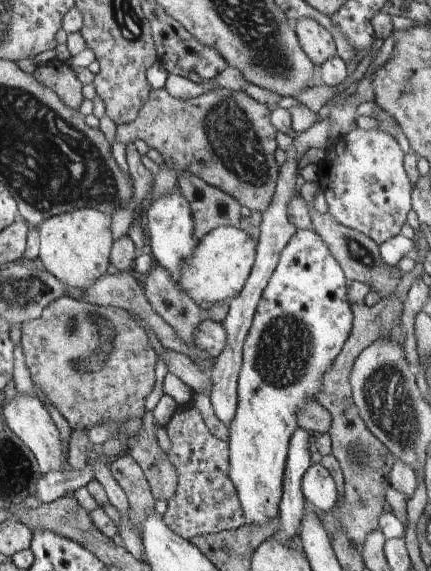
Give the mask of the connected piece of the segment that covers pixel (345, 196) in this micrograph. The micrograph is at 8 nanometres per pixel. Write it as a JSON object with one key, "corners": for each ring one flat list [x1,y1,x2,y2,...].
{"corners":[[356,128,340,136,324,152,324,159,317,163,319,169,316,184,326,196,329,214,339,224,364,234,378,246,400,235,402,227,407,223,408,213,411,211,413,187,403,166,405,154,393,136,379,129]]}

